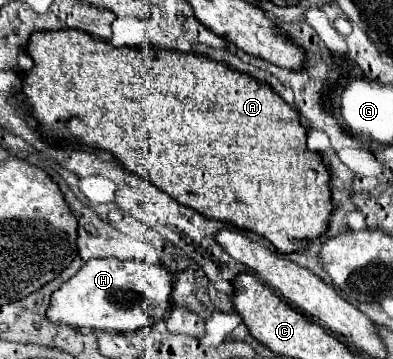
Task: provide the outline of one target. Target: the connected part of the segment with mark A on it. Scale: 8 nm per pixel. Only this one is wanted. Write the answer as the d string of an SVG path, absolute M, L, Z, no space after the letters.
M80 30L34 32L30 36L28 46L26 46L26 54L34 60L34 68L20 72L22 74L20 76L20 84L22 84L20 94L24 94L26 112L28 112L28 116L32 116L38 122L38 132L46 144L58 146L58 148L62 144L62 148L82 146L82 148L92 148L92 150L104 150L104 152L112 154L118 162L122 162L122 166L126 170L150 180L156 188L166 192L170 198L174 198L182 206L200 212L204 218L222 220L222 222L228 222L240 230L250 230L250 232L266 238L280 254L296 252L302 248L302 242L312 240L312 238L326 232L328 216L332 212L330 188L328 188L330 174L328 174L326 166L322 164L320 154L310 152L306 148L306 128L300 124L298 112L294 108L290 108L278 94L274 94L270 86L266 86L266 84L262 84L262 82L258 82L238 70L232 70L224 64L218 64L218 62L210 60L208 56L170 52L170 50L158 50L158 48L144 48L144 46L116 48L110 42L98 40L98 38L88 36L86 32L80 32Z

